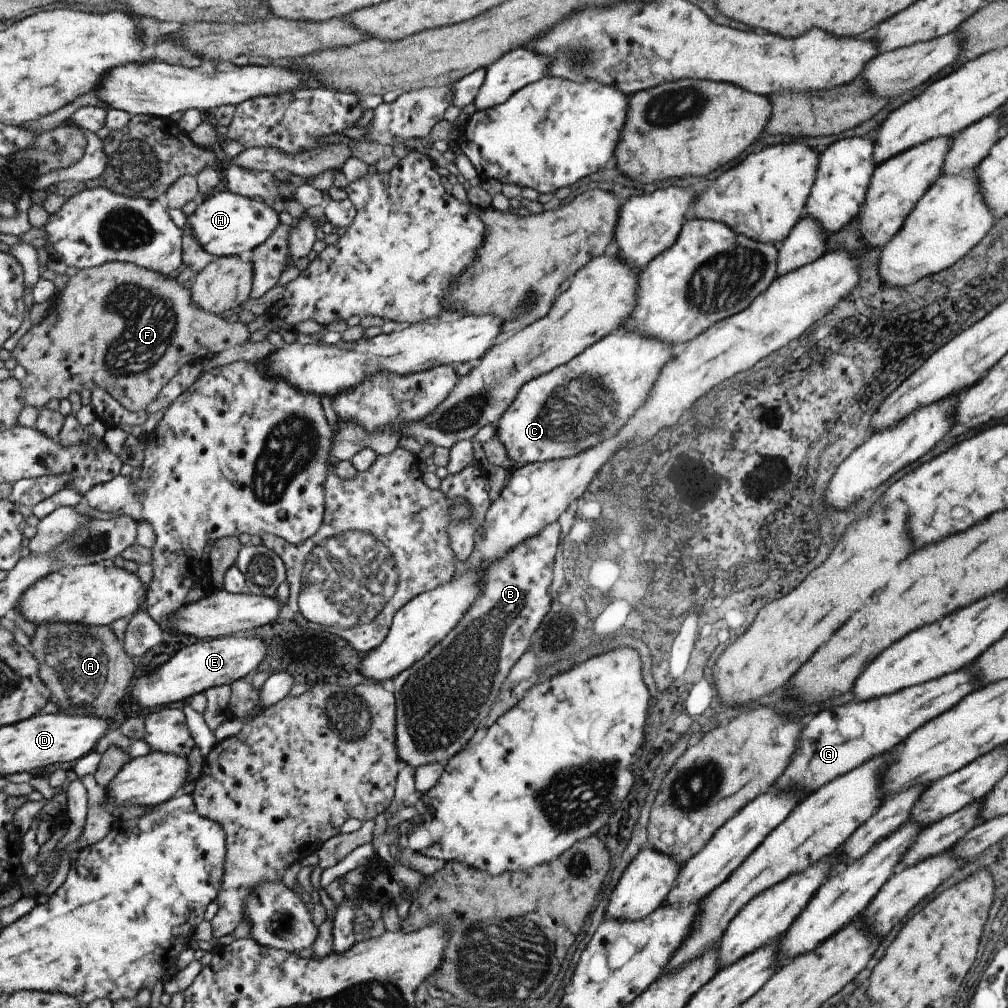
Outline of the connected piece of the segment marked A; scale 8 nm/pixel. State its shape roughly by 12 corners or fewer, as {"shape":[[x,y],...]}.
{"shape":[[111,626],[31,638],[58,712],[108,720],[136,668]]}

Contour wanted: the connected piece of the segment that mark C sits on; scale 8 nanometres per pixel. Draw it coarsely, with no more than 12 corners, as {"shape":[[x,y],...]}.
{"shape":[[616,329],[523,384],[511,467],[576,456],[646,402],[674,345]]}

